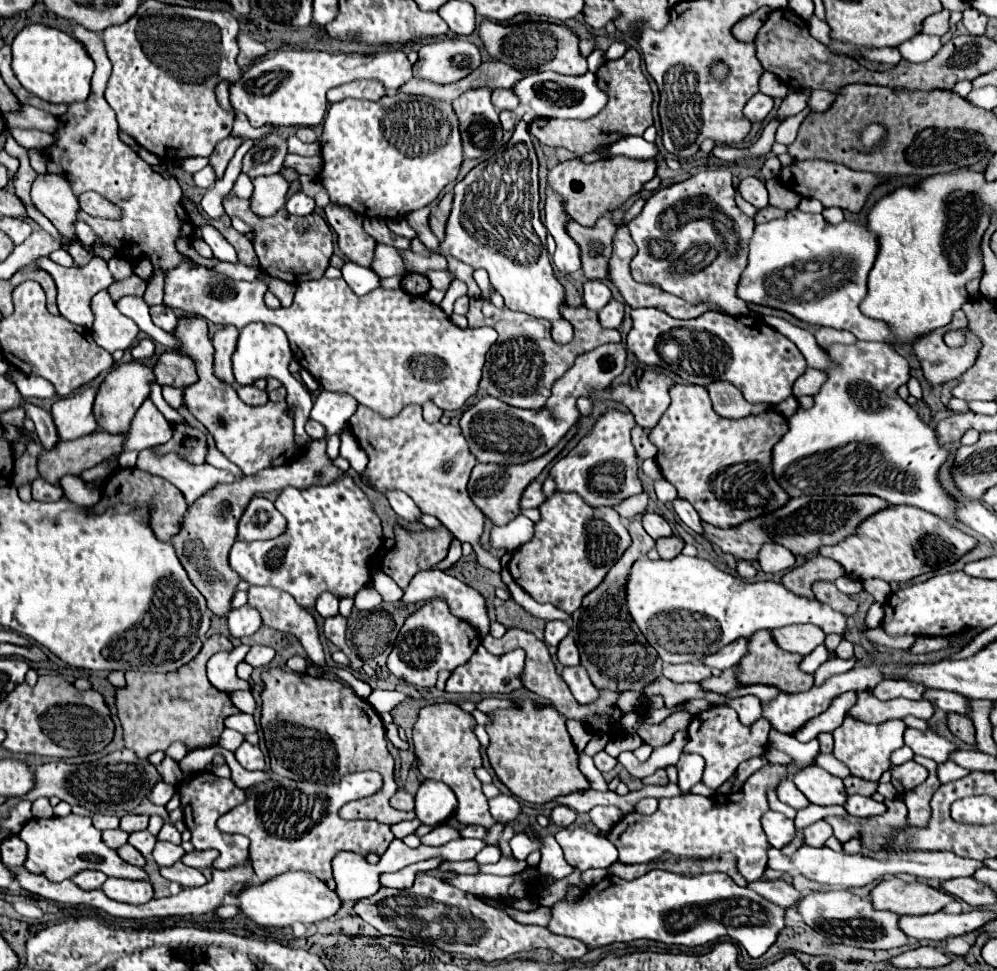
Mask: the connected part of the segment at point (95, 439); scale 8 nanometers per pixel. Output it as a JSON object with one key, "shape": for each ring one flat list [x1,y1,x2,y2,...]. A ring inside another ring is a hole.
{"shape":[[101,430,81,436,77,440,59,442,53,450,43,450,39,454,39,474,43,480,47,480,51,484,59,484,61,476,65,476,65,474,79,476,83,470,93,468,101,462,107,462,113,456,119,456,123,452,123,444,125,444,125,434,109,434,109,432,101,432]]}

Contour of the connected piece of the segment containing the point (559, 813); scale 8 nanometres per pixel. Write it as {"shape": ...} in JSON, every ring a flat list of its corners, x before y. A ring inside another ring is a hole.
{"shape":[[555,806,553,812,551,812,551,820,553,820,553,824,557,824,559,828,571,826,571,824,575,822,575,818,577,818,577,812,571,810,571,808,567,808,567,806]]}

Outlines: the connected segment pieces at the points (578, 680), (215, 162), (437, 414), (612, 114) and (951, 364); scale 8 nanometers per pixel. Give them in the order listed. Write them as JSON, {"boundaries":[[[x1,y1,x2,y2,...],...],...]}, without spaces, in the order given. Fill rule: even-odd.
{"boundaries":[[[581,664,563,668,561,676,567,682,571,694,575,696,575,700,579,704,589,704,589,702,599,698,599,690,593,686,593,682,589,680,589,676,587,676,587,672,585,672,585,668]],[[227,136,225,140,221,140,221,142,217,144,215,152,213,152,211,158,209,158,209,164,215,168,217,178,223,176,223,172,225,172,229,160,233,158,233,154,235,154,235,150,241,146,241,142,243,142,243,138,239,138,239,136]],[[425,402,423,404,423,418,427,422,437,422,441,416,443,416,443,410,439,410,433,402]],[[629,48,623,58,605,62,597,72,597,84,603,88,603,92,609,96,609,104,603,112,593,116,585,122,575,120,555,120,555,118,539,118,535,120,529,130,531,134,547,146,563,146,577,156,585,156,593,152,597,146,611,146,623,136,641,136,651,124,651,102,653,94,649,88,649,82,641,70,641,54,635,48]],[[961,310,955,312,955,320,949,324,949,330,939,328,939,330,931,332,931,336,923,336,923,340,917,340,917,342,913,344,913,350,915,350,915,354,917,354,919,362,921,362,921,370,923,370,925,378,929,380,929,384,943,384,943,382,947,382,947,380,957,380,963,372,967,372,967,370,975,364,975,360,977,360,977,356,979,356,979,348,981,348,981,340,975,338,975,336,969,332,967,316,965,316],[951,330,963,330,963,334,965,334,965,344,963,344,963,346,959,346,959,348,949,348,949,346,943,342,945,332,951,332]]]}

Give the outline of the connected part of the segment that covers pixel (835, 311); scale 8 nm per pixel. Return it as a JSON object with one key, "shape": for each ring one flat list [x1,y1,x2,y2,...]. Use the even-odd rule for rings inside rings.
{"shape":[[791,210,783,218,755,226,755,234,749,240,749,262,741,274,737,296,743,302,753,302,753,304,783,310,807,324,853,332,857,340,885,342,889,340,891,334,887,324,881,324,879,320,871,320,859,310,859,302,867,294,867,276,875,264,877,252,879,252,879,240,865,224,843,220,841,224,833,226,825,222,821,214]]}

